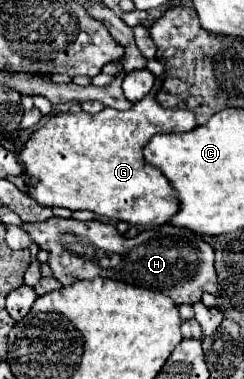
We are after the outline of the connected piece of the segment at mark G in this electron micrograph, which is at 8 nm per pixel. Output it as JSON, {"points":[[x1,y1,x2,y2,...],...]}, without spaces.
{"points":[[147,95,128,111,118,111,106,107,98,115,90,113,58,113,48,119,32,137,18,149,18,159,26,167,26,175,38,179,36,183,28,185,30,197,34,197,40,205,46,207,66,207,72,211,88,209,100,217,126,221,136,227,156,227,170,221,170,217,178,211,178,199,174,195,172,185,168,179,154,167,144,163,142,147,154,134,184,133,196,127,194,113,186,109,166,109,158,103,155,96]]}

